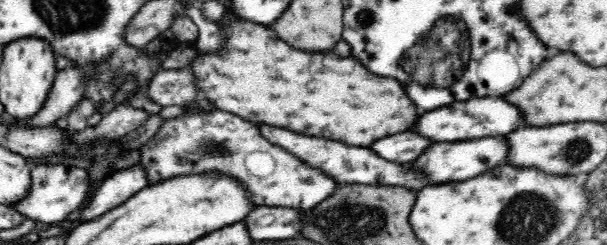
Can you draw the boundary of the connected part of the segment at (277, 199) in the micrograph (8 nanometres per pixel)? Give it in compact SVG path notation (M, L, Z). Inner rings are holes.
M216 108L214 112L206 113L201 110L200 113L188 117L166 119L159 131L145 145L141 146L139 164L144 166L148 176L150 176L148 179L152 182L168 180L168 178L174 178L180 174L222 170L226 174L240 178L248 186L248 190L252 192L258 206L290 206L290 208L310 210L316 204L332 198L336 194L336 190L342 185L340 182L336 182L330 174L326 174L324 170L312 168L306 162L302 162L300 158L296 158L294 154L286 152L284 148L274 146L268 140L264 140L258 134L258 130L250 122L246 122L244 118L234 116L230 112L216 110Z

